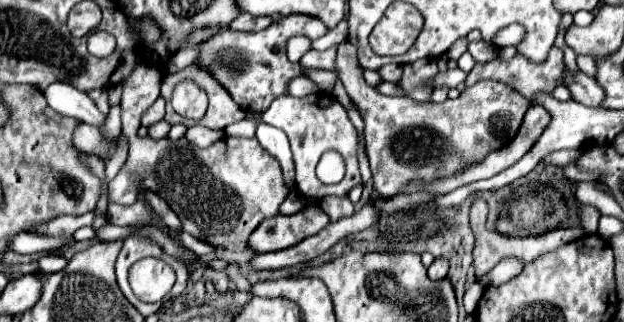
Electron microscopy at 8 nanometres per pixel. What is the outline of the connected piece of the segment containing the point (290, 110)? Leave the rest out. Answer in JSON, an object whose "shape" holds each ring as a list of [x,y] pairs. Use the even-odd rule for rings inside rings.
{"shape":[[[309,94],[305,98],[293,98],[293,96],[281,96],[273,100],[273,106],[261,114],[261,120],[269,126],[275,126],[283,130],[291,142],[293,150],[293,160],[295,160],[295,172],[297,172],[297,188],[303,196],[311,200],[321,200],[325,196],[345,196],[351,188],[361,184],[361,174],[357,166],[357,130],[351,126],[351,120],[347,118],[345,108],[335,102],[332,96],[323,96],[323,94]],[[335,150],[343,156],[345,160],[345,178],[339,184],[327,186],[315,176],[315,166],[323,152]]]}

